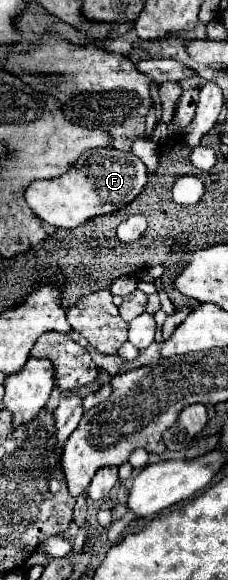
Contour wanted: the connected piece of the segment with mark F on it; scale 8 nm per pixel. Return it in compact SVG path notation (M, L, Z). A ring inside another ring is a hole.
M115 148L91 150L85 154L85 158L79 158L73 170L65 172L61 178L33 182L25 192L25 200L29 208L37 212L39 218L47 224L53 224L57 228L77 228L95 216L121 210L143 192L145 184L147 168L135 154Z

